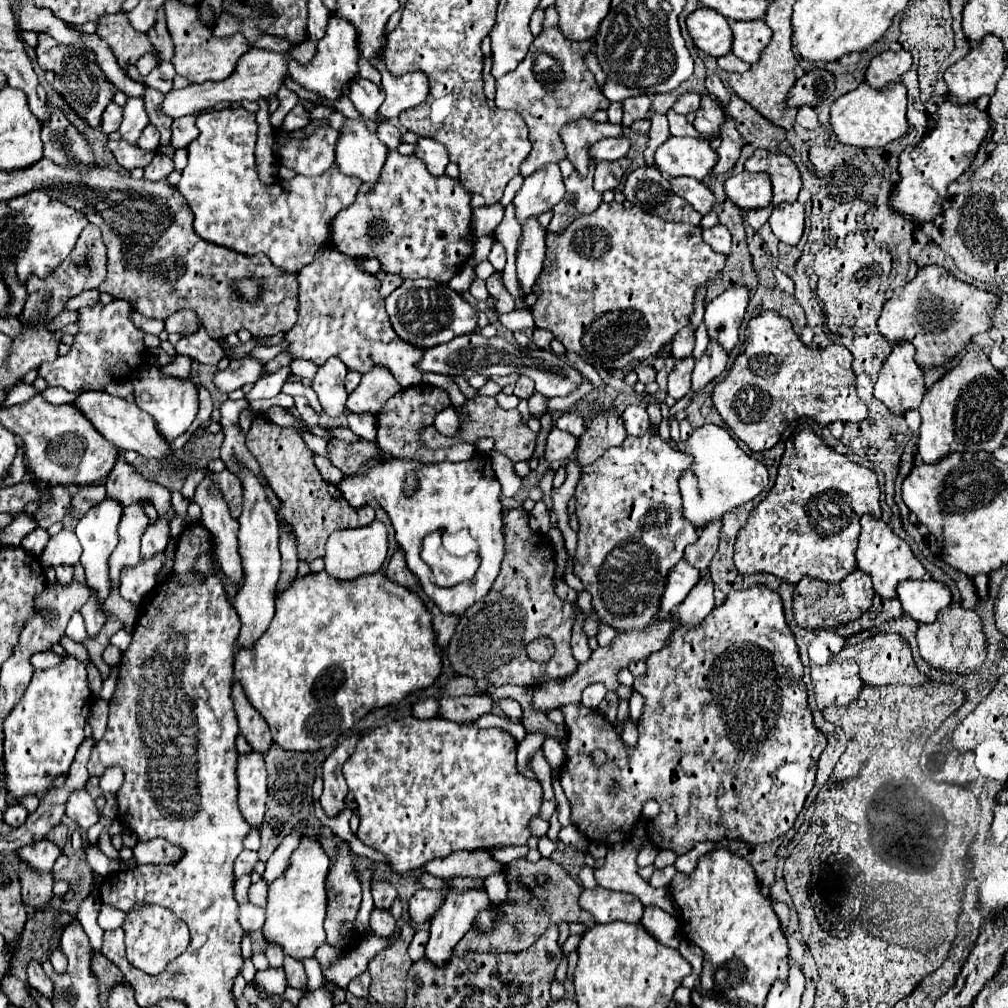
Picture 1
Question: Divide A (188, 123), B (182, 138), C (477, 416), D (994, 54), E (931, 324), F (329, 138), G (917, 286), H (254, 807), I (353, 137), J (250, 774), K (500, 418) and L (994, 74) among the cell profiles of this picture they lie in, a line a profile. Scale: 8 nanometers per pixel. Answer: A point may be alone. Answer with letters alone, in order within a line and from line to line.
A B
C K
D L
E G
F
H J
I

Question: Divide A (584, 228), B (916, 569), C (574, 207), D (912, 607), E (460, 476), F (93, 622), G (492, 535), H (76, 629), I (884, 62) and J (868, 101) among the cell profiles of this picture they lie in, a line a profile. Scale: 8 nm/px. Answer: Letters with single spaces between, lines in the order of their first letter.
A
B
C
D
E G
F
H
I
J

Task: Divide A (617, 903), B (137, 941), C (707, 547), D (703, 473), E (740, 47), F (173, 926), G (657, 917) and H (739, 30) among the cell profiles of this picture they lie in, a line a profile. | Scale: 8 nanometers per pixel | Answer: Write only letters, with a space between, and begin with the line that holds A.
A
B F
C
D
E H
G

